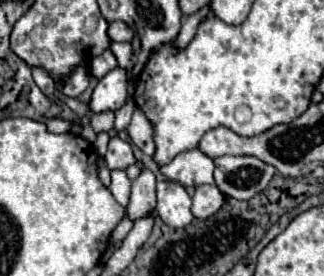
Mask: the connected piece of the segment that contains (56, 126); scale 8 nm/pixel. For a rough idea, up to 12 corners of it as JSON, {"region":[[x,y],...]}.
{"region":[[50,118],[46,126],[56,134],[72,130],[72,122]]}

